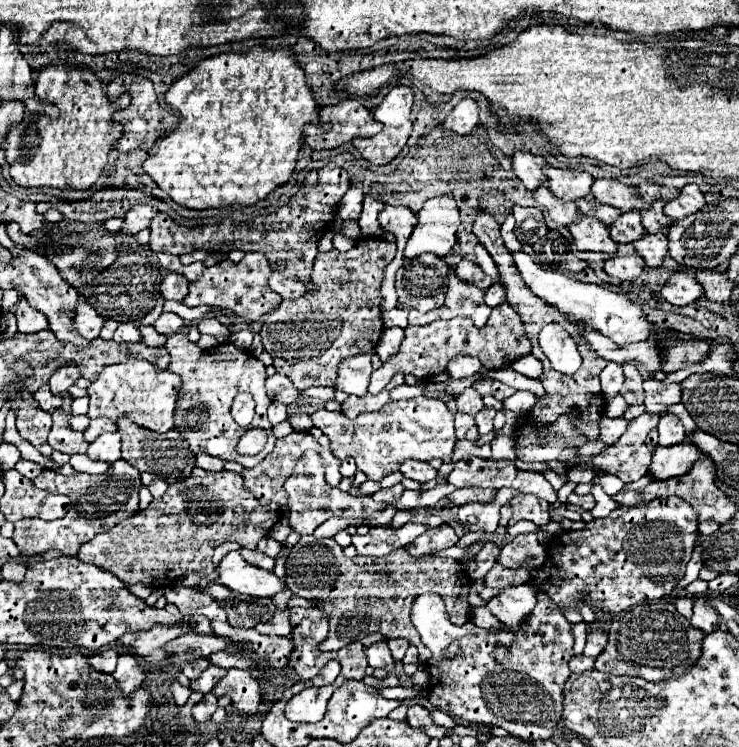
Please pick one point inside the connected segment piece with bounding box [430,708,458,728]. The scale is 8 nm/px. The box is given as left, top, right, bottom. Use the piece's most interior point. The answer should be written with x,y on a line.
440,718

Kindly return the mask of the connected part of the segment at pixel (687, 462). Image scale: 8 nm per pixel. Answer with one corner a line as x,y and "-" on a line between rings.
678,444
670,448
658,446
652,456
650,474
658,480
684,476
692,470
696,460
700,460
700,450
694,444

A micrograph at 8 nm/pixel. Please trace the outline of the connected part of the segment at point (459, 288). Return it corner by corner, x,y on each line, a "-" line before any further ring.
454,270
448,272
448,290
446,290
446,302
442,308
432,312
418,312
412,310
408,314
408,322
412,326
426,326
440,318
454,318
454,316
468,316
472,324
482,328
490,316
492,308
484,304
484,292
468,282
462,282
456,278

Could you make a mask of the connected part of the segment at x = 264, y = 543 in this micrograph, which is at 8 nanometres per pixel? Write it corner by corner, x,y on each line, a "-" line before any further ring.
266,536
266,538
262,538
262,540
258,542
258,550
260,550
260,552
266,552
266,554
268,554
268,556
272,556
272,558
276,558
276,556
278,556
280,548
282,548
282,544
280,544
280,542
276,542
276,540
274,540
274,538
270,538
270,536

